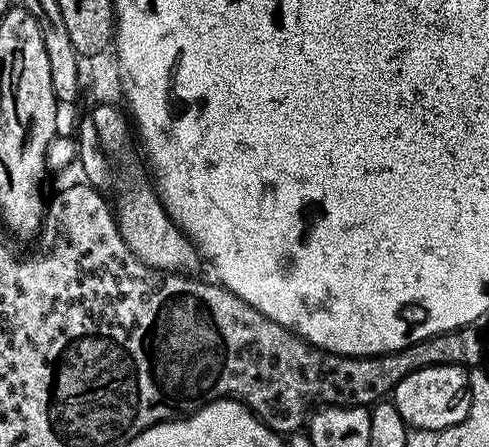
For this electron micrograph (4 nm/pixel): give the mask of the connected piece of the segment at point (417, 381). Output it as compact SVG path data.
M432 365L411 371L394 387L391 401L406 426L414 429L450 429L469 415L470 374L461 365Z

